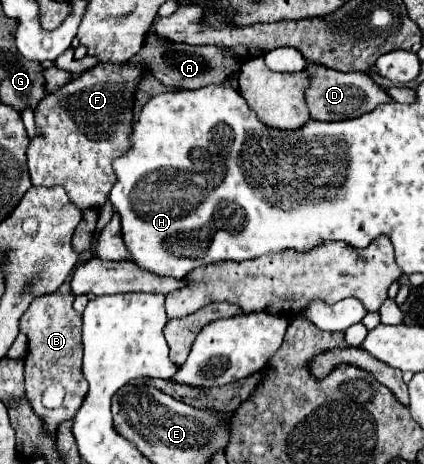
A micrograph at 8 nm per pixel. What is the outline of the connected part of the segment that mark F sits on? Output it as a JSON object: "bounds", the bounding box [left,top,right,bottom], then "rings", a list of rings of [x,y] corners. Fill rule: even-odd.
{"bounds":[27,63,147,209],"rings":[[[97,63],[93,69],[81,73],[71,83],[61,87],[53,95],[45,95],[35,111],[37,121],[37,137],[29,141],[27,149],[27,163],[29,175],[33,185],[61,185],[67,195],[77,203],[81,209],[95,209],[105,205],[111,187],[117,181],[117,175],[111,167],[113,159],[121,157],[129,147],[129,133],[133,131],[133,103],[137,85],[141,83],[143,75],[147,73],[145,67],[131,65],[131,63]]]}

